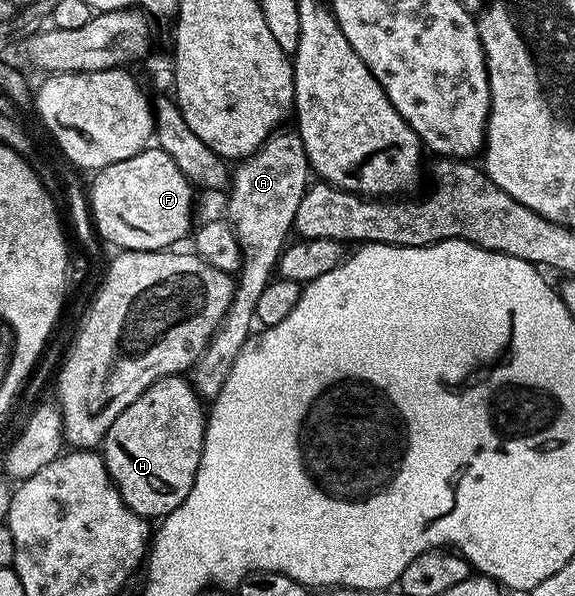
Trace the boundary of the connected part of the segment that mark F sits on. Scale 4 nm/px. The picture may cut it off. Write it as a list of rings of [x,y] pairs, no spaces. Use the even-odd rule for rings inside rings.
[[[146,146],[127,161],[102,167],[92,179],[93,188],[87,191],[89,210],[96,233],[106,244],[114,243],[123,251],[163,251],[190,234],[195,188],[161,147]]]

